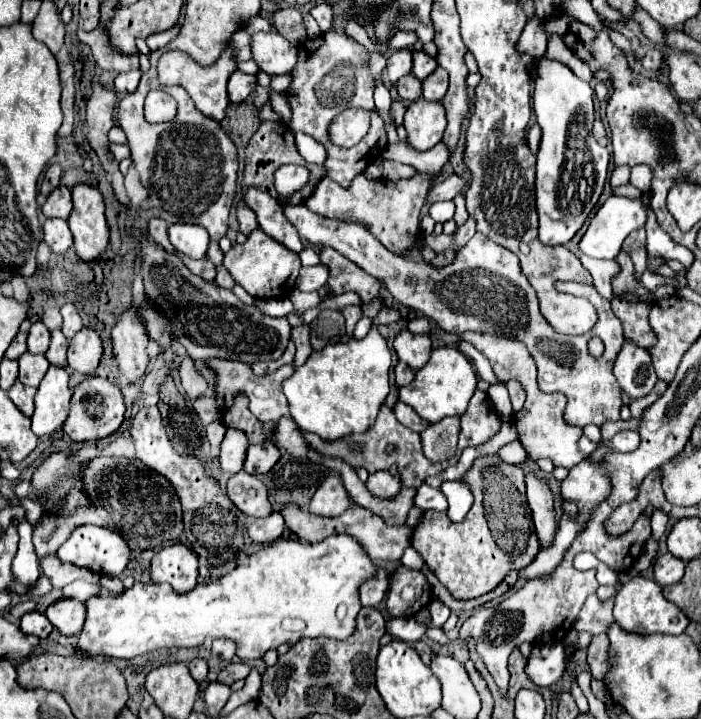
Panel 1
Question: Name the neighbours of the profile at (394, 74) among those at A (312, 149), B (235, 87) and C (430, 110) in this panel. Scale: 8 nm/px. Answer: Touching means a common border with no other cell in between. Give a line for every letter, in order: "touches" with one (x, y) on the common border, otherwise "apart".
A: apart
B: apart
C: apart

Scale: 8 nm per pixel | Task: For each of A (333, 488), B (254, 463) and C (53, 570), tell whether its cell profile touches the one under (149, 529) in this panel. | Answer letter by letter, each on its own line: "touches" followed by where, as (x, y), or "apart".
A: apart
B: apart
C: touches (48, 556)

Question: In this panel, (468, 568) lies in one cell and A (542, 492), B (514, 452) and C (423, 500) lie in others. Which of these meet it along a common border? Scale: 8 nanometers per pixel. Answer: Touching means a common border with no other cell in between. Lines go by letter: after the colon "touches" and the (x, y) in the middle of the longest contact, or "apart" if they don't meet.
A: touches (531, 514)
B: touches (505, 461)
C: touches (434, 510)

